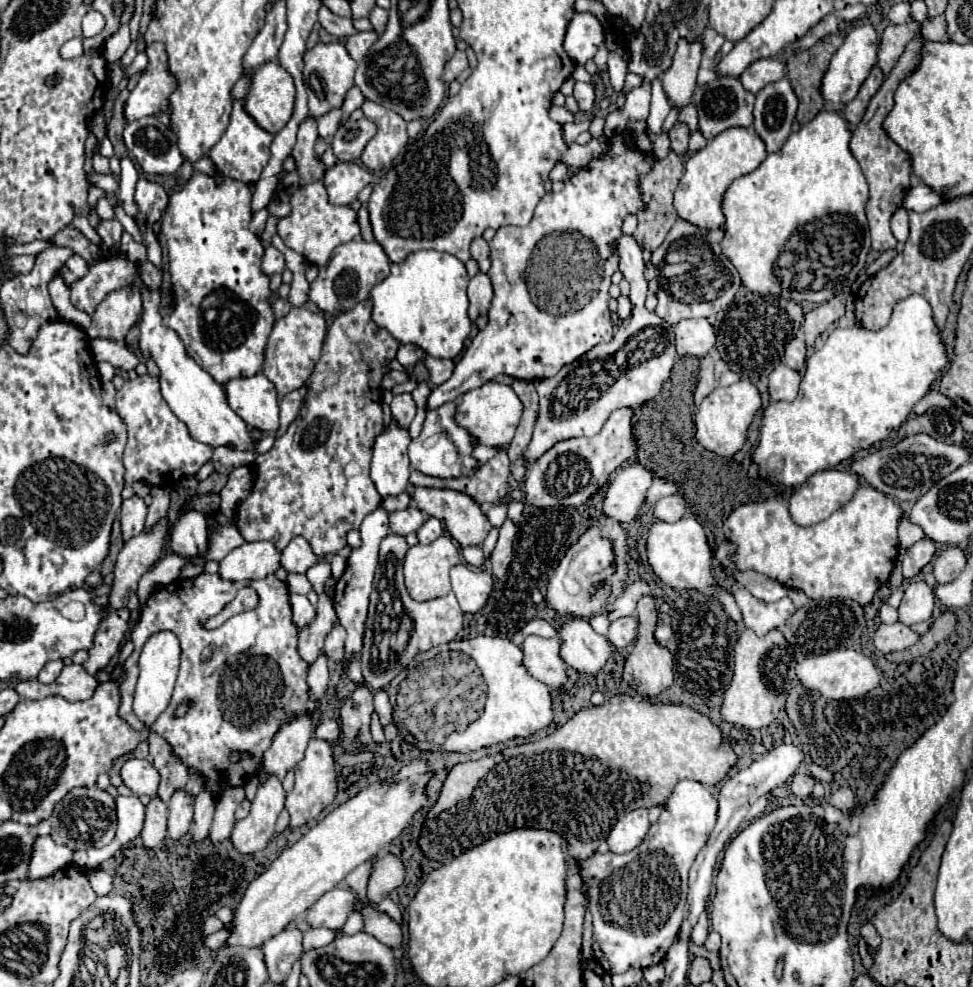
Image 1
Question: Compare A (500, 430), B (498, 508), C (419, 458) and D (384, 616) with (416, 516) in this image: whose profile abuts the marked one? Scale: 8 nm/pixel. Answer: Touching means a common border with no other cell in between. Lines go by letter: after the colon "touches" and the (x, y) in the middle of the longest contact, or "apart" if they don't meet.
A: apart
B: apart
C: apart
D: touches (397, 534)

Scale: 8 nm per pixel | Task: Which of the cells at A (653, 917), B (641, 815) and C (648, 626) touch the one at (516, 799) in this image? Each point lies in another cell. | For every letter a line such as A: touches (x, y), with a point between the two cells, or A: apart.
A: touches (687, 779)
B: touches (622, 816)
C: touches (646, 697)

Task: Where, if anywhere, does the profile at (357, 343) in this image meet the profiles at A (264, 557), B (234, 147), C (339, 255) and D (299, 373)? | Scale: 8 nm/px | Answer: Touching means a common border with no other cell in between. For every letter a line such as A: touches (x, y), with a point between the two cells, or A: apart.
A: touches (266, 540)
B: apart
C: touches (351, 308)
D: touches (321, 353)

